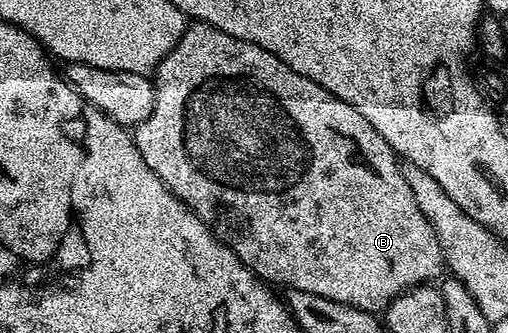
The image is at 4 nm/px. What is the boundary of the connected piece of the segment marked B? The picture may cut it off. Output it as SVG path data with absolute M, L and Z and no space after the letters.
M208 21L187 24L176 47L172 47L172 51L164 55L157 69L153 70L152 80L152 115L148 115L148 119L144 119L139 125L133 126L132 136L136 147L148 167L152 167L161 181L181 201L185 201L204 224L214 230L215 237L223 241L254 272L254 276L275 286L286 285L287 290L312 291L316 295L324 295L324 299L332 299L377 314L385 310L401 293L408 292L415 285L433 282L433 277L443 271L442 247L437 233L417 206L412 188L402 174L398 154L386 142L384 135L380 135L380 131L376 131L376 127L372 127L372 123L368 123L368 119L364 119L364 115L356 111L356 107L344 103L344 99L332 95L327 89L320 87L320 83L292 71L292 67L285 65L264 47L251 41L236 39Z

